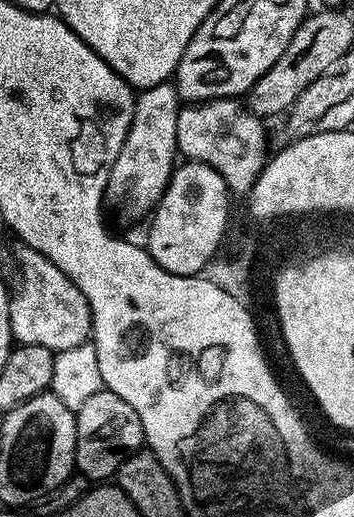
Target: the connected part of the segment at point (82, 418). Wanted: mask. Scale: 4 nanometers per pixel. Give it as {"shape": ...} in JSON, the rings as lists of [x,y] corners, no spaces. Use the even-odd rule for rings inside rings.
{"shape":[[[102,390],[92,394],[83,406],[75,412],[77,418],[77,463],[76,471],[87,477],[90,482],[105,482],[108,478],[116,477],[117,468],[125,459],[133,455],[145,444],[145,431],[139,422],[139,414],[119,398],[119,394],[108,390]]]}

